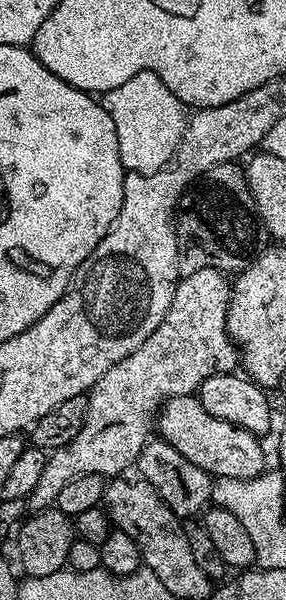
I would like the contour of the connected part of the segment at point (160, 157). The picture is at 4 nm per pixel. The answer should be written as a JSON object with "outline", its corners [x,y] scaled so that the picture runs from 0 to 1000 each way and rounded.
{"outline":[[[493,120],[448,130],[434,143],[378,150],[350,172],[378,183],[413,218],[420,270],[441,287],[531,290],[591,273],[650,220],[657,180],[626,170],[601,150],[587,150],[587,143],[573,143],[573,137],[559,137],[545,123]]]}

